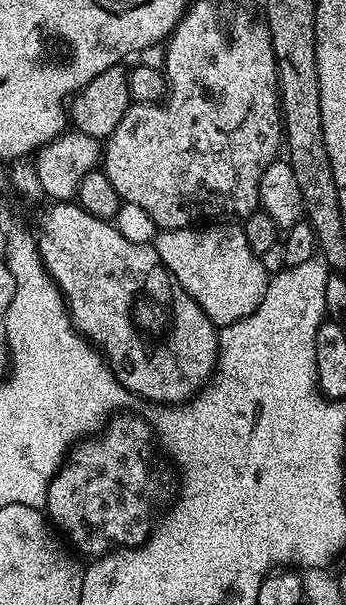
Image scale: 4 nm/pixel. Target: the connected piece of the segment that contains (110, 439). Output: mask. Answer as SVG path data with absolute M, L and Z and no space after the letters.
M117 414L110 419L109 423L101 429L100 432L74 443L69 449L65 463L61 465L60 470L55 473L53 480L49 484L49 489L45 495L44 511L47 513L48 519L63 533L64 539L68 541L74 549L78 548L81 552L86 552L89 558L103 556L107 552L114 551L119 548L135 548L145 543L149 539L150 532L155 527L155 516L153 520L153 444L155 448L155 437L152 428L149 427L148 419L137 416L125 416L129 414Z

